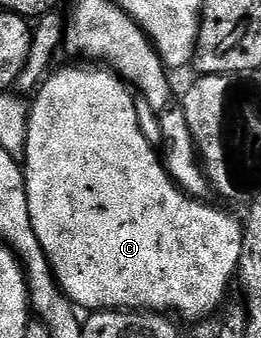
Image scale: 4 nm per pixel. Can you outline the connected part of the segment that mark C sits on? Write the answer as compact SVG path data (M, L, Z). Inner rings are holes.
M101 63L77 64L81 65L69 65L66 69L54 68L47 79L41 82L32 98L34 101L31 101L29 130L23 147L25 148L23 172L27 187L27 203L31 211L30 222L35 227L35 233L39 235L39 241L47 259L53 264L57 284L74 305L85 311L107 309L172 311L178 318L186 317L189 321L201 321L204 317L211 316L213 312L216 314L219 307L226 304L225 296L229 293L229 284L231 286L234 284L237 275L242 222L238 218L236 221L231 214L224 213L213 205L205 205L209 203L204 200L190 197L184 189L178 189L172 177L169 176L169 170L165 168L164 160L159 156L158 150L157 153L153 150L153 145L149 142L144 127L141 126L141 117L137 114L137 101L133 98L134 90L119 74Z

